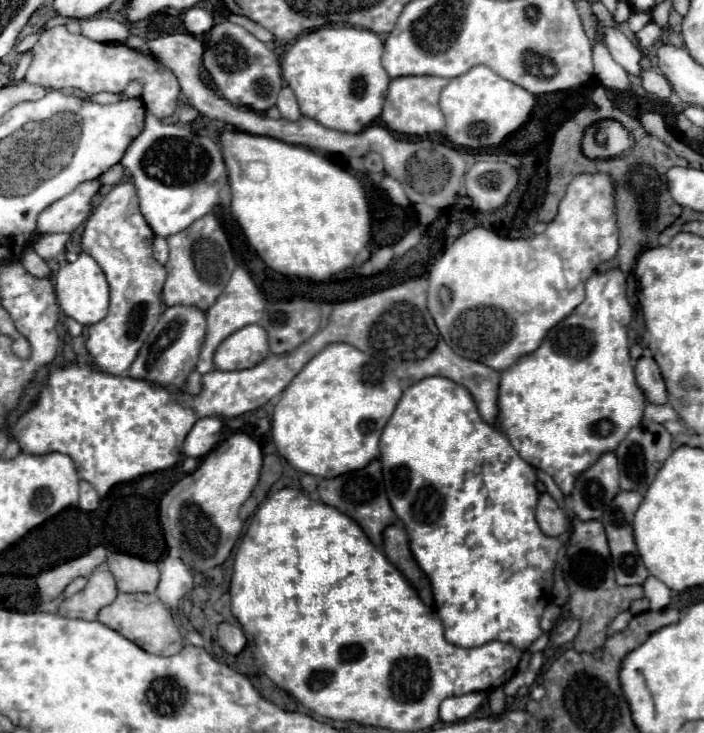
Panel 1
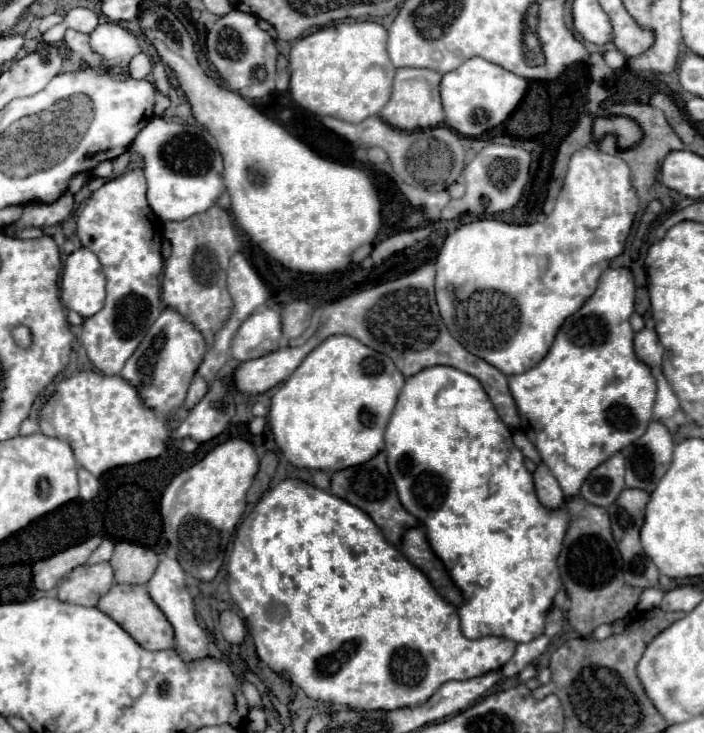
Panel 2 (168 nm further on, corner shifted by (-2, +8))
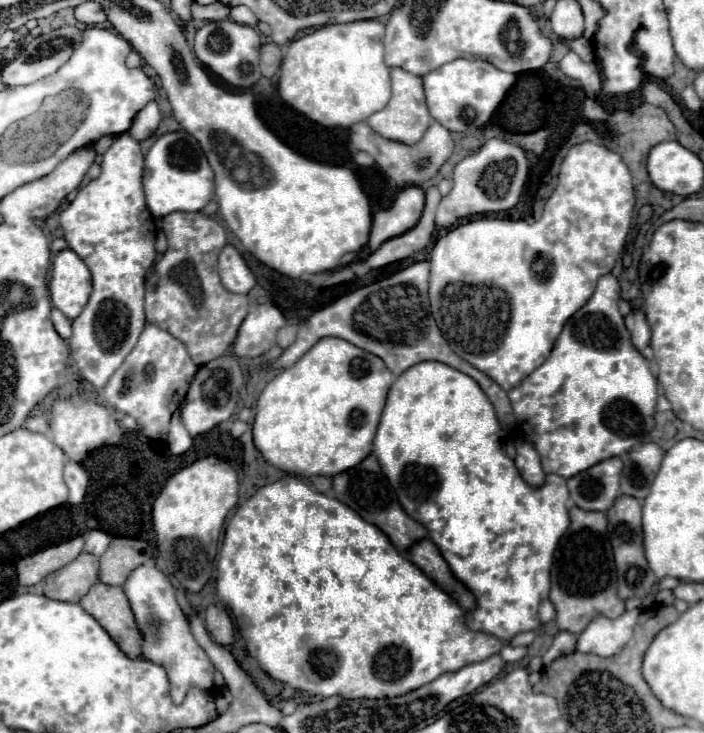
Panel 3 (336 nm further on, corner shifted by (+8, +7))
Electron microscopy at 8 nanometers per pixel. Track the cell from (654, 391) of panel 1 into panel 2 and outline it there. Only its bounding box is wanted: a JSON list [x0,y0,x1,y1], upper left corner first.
[634,329,664,367]

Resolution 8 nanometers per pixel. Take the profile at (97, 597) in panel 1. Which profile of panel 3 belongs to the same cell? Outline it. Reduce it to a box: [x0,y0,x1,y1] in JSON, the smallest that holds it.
[44,552,98,602]

